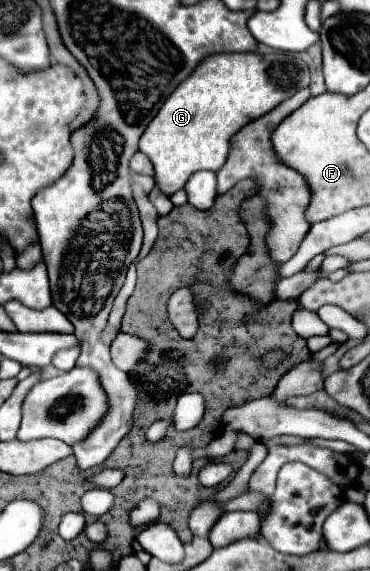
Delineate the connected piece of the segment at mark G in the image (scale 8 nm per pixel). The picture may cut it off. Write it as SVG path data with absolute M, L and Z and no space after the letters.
M287 52L211 54L165 100L159 114L153 118L153 122L143 132L143 136L139 140L139 150L149 156L149 160L155 166L157 184L161 186L161 190L165 194L171 196L187 184L187 180L193 172L199 172L199 170L217 172L225 164L227 152L229 152L229 142L231 142L233 134L239 132L239 128L243 128L251 120L257 120L263 114L267 114L277 104L291 98L295 92L299 92L305 86L309 86L309 66L293 54L287 54Z

